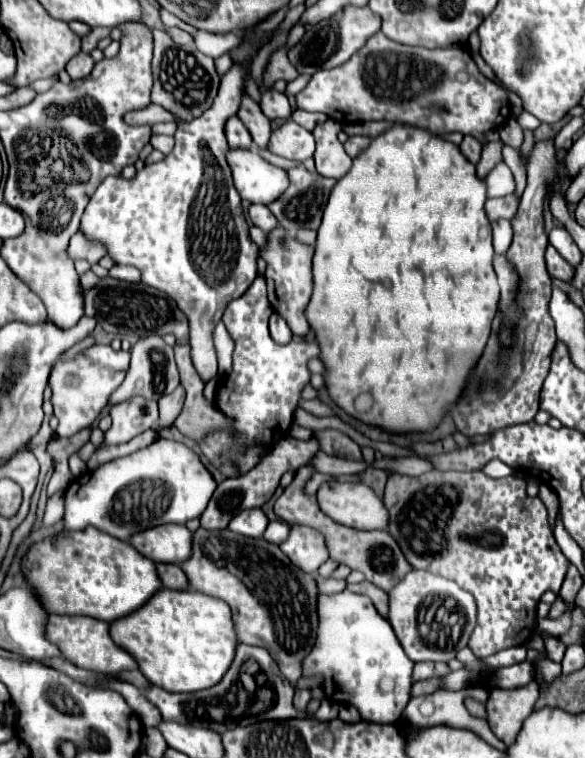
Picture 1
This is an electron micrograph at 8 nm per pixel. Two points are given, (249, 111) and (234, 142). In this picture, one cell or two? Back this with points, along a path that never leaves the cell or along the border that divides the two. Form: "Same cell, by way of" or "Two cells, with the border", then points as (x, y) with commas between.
Two cells, with the border (237, 115), (243, 122), (243, 125), (249, 130), (249, 133), (251, 133), (255, 149)

